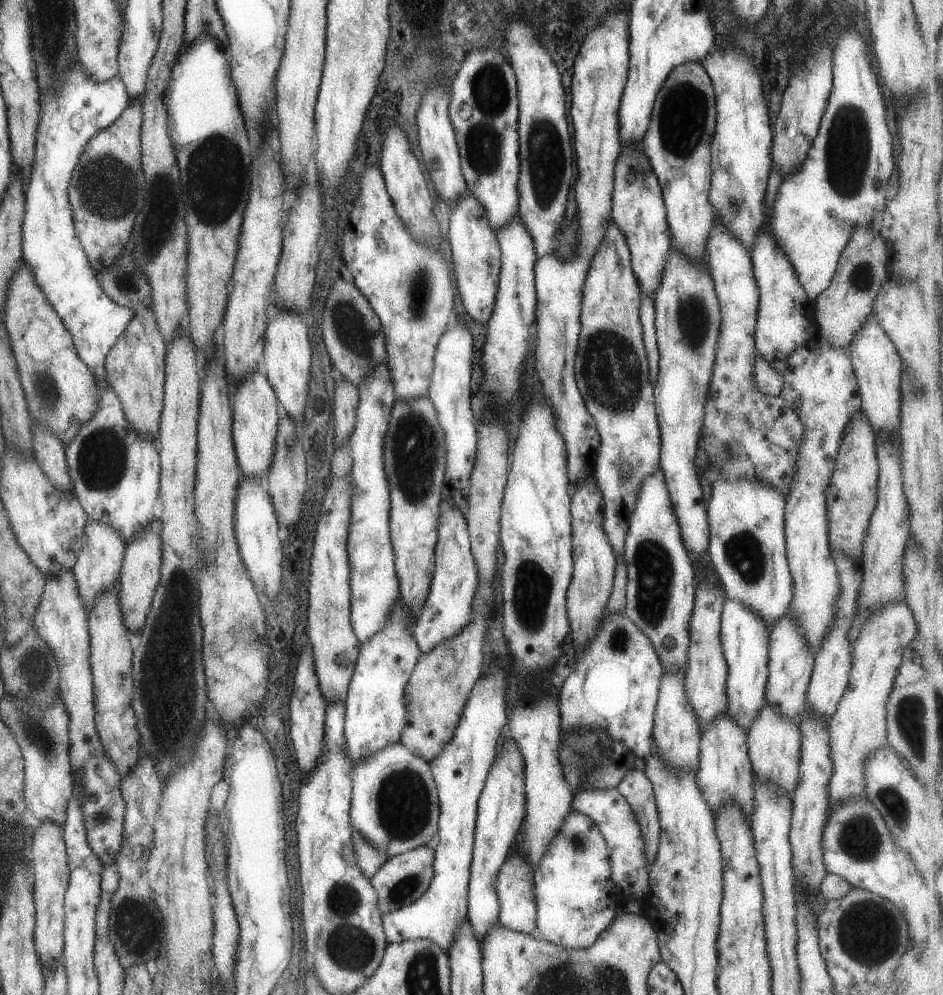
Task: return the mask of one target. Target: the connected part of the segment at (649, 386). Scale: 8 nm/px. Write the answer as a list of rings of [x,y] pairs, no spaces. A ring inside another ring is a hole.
[[[610,219],[605,224],[601,242],[595,246],[595,252],[589,260],[587,274],[581,288],[581,305],[579,306],[579,337],[574,359],[574,376],[579,394],[587,413],[593,418],[599,447],[594,456],[595,480],[601,488],[603,510],[603,532],[607,542],[613,546],[614,558],[623,556],[626,519],[633,510],[637,498],[637,486],[645,476],[653,474],[660,456],[660,435],[655,414],[654,386],[647,376],[648,361],[643,345],[642,330],[639,324],[639,290],[637,278],[633,274],[627,242],[619,226]],[[621,464],[629,466],[629,476],[621,480]]]

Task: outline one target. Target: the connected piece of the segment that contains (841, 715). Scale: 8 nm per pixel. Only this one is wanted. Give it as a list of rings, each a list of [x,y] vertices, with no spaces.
[[[889,602],[865,618],[857,638],[851,644],[851,669],[849,682],[835,713],[828,720],[831,736],[831,760],[833,772],[829,778],[829,809],[837,802],[847,802],[849,798],[863,798],[863,764],[869,754],[888,746],[885,740],[885,702],[891,692],[901,654],[911,638],[917,633],[915,620],[909,608],[900,602]]]

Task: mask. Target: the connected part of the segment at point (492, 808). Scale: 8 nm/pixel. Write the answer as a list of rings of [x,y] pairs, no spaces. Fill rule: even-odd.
[[[505,737],[501,748],[491,762],[481,794],[476,803],[475,831],[467,886],[466,918],[473,928],[475,938],[483,939],[485,932],[497,923],[499,902],[495,894],[497,872],[505,860],[509,848],[520,828],[525,814],[525,790],[523,789],[523,756],[513,738]]]

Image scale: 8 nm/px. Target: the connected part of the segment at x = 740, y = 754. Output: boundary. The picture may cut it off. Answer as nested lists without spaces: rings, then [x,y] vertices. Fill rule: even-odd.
[[[727,712],[717,714],[717,718],[709,720],[709,726],[701,732],[697,768],[697,788],[705,796],[712,812],[725,802],[737,802],[741,806],[745,818],[749,820],[753,814],[752,767],[747,756],[745,745],[746,731],[737,724],[737,720],[729,718]]]

